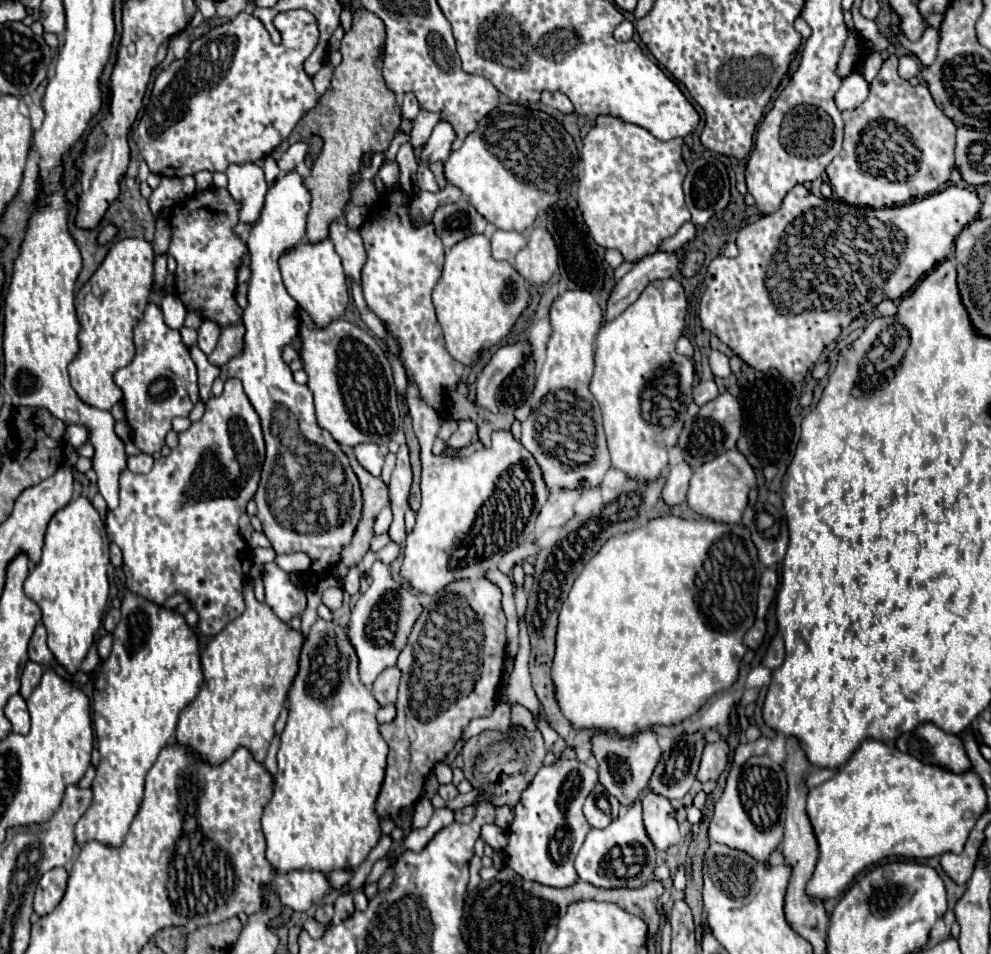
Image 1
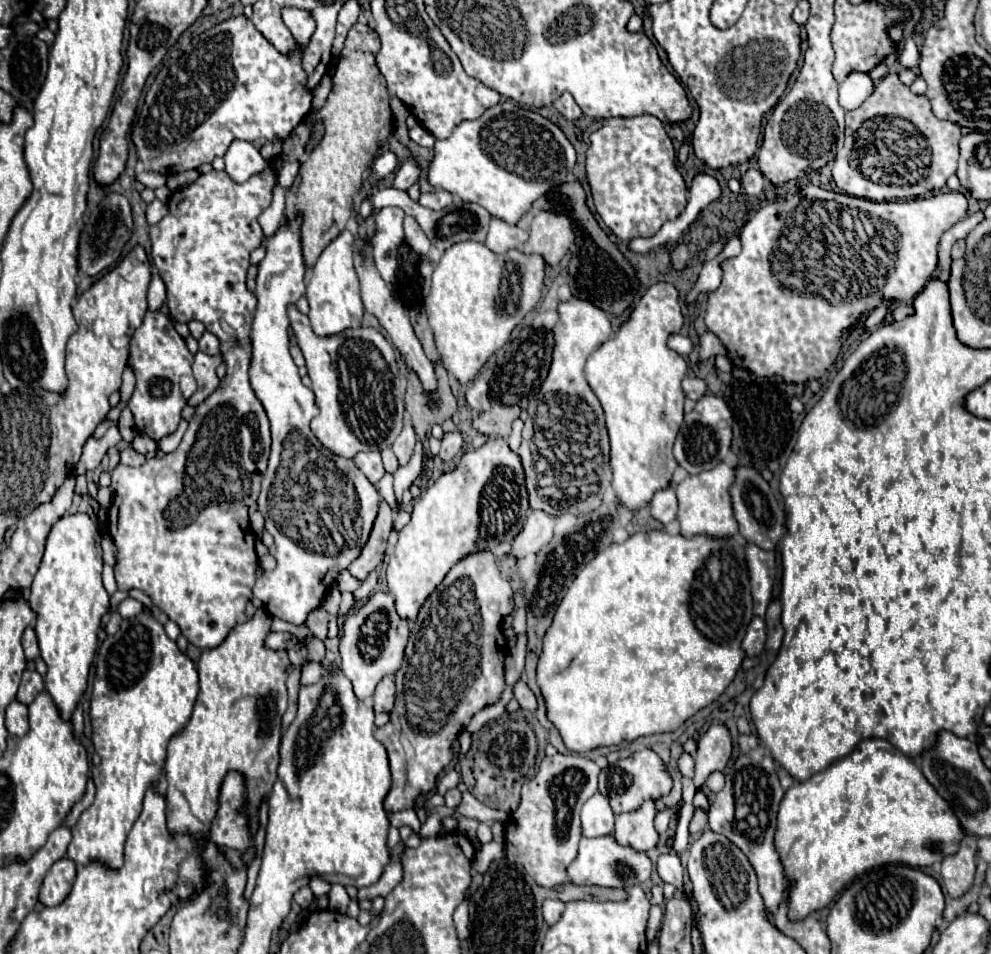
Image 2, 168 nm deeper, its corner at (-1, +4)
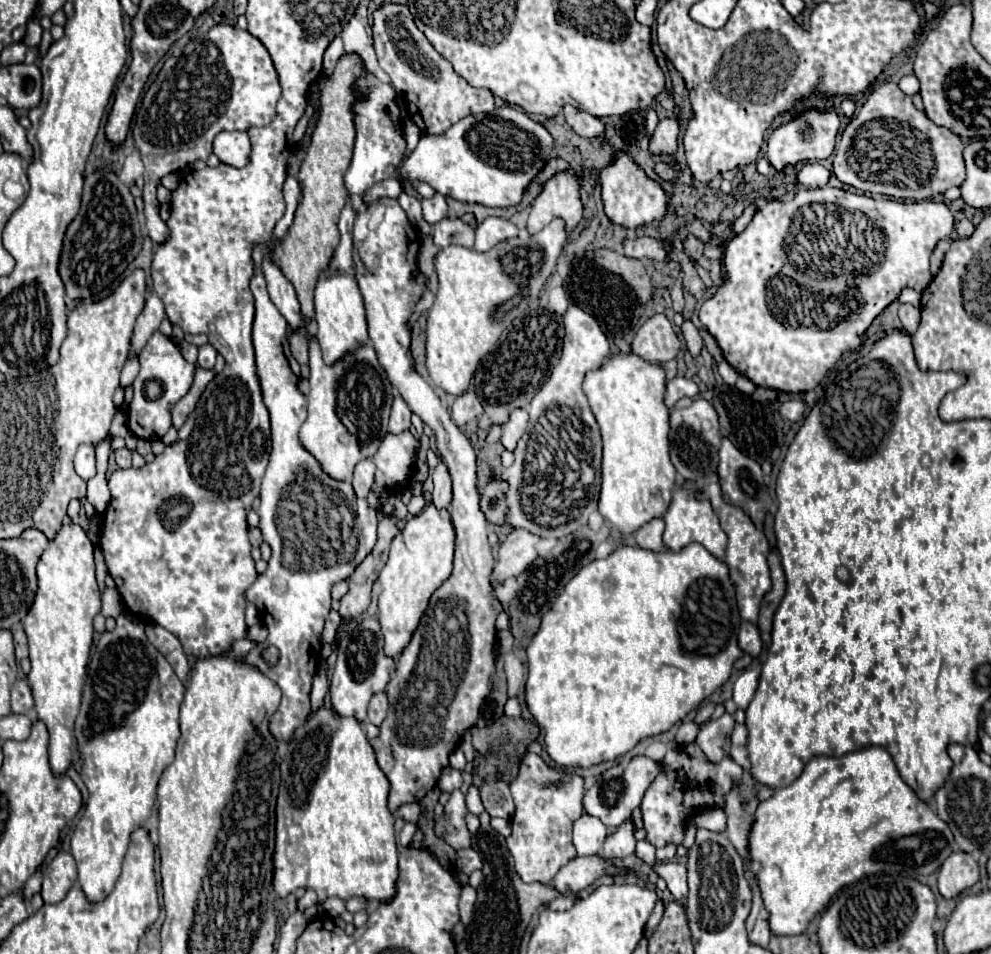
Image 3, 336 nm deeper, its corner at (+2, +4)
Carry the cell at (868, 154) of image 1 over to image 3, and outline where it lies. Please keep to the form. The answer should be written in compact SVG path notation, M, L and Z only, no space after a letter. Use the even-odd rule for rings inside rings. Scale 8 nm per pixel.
M885 82L867 96L859 114L843 130L833 158L833 174L843 184L867 194L885 194L895 200L929 200L941 196L949 186L961 186L965 180L961 152L963 140L957 134L933 124L895 82ZM873 124L883 124L883 130L871 128Z

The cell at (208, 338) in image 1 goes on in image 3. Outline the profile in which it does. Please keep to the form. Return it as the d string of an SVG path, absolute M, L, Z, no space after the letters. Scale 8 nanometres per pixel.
M203 344L203 346L199 346L199 360L197 360L197 364L201 368L213 368L215 366L215 356L217 356L215 348L211 344Z

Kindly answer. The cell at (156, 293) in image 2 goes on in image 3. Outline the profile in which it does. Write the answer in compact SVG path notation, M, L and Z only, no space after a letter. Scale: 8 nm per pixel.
M153 292L153 294L147 296L145 308L143 308L143 312L139 314L139 318L135 322L135 330L133 330L133 336L131 336L131 356L137 356L143 350L145 342L159 328L159 324L161 324L163 318L165 318L163 302Z

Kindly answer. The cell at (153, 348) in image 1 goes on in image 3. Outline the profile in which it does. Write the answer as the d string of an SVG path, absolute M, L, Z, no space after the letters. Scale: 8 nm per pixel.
M155 332L139 354L139 374L133 382L133 402L129 404L129 430L143 440L161 438L171 428L171 408L179 402L193 382L195 366L189 364L179 348L161 332Z

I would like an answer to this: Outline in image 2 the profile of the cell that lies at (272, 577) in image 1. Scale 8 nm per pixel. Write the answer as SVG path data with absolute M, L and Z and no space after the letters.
M300 218L286 220L280 230L268 238L266 258L258 266L258 306L250 334L250 384L262 402L272 428L272 452L262 480L258 510L266 518L266 530L274 538L270 554L276 558L276 568L264 572L256 580L254 598L264 604L270 616L296 626L306 624L308 614L322 604L322 598L336 576L360 556L362 538L366 544L382 502L376 486L368 484L368 478L352 460L328 452L310 432L308 424L316 414L314 392L302 384L298 366L290 356L290 320L286 314L288 304L294 304L306 290L304 274Z

